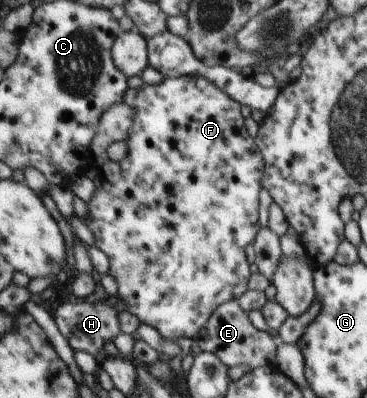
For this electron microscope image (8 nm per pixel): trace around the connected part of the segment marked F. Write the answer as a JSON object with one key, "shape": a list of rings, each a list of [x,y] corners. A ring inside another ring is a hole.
{"shape":[[[188,75],[181,76],[178,78],[170,78],[167,79],[159,85],[156,86],[148,86],[144,84],[140,89],[137,90],[137,96],[134,100],[135,115],[134,115],[134,124],[131,130],[131,135],[126,144],[128,144],[128,153],[126,157],[119,162],[109,161],[106,162],[103,166],[97,167],[98,169],[98,178],[101,180],[101,188],[98,190],[94,190],[91,200],[89,201],[89,205],[91,211],[89,212],[89,216],[84,219],[86,220],[86,226],[90,228],[92,234],[94,235],[95,244],[100,249],[103,250],[110,258],[111,258],[111,274],[116,280],[116,284],[118,286],[118,290],[116,292],[116,298],[118,298],[118,305],[121,305],[123,302],[126,303],[126,310],[131,314],[135,314],[138,316],[140,322],[150,325],[154,329],[160,332],[161,336],[164,339],[172,339],[176,340],[176,338],[186,338],[190,339],[195,338],[196,335],[200,334],[200,332],[205,328],[206,323],[209,322],[214,312],[217,311],[218,307],[221,307],[223,304],[229,303],[230,301],[239,301],[242,296],[246,294],[246,290],[248,290],[248,282],[250,282],[250,276],[252,276],[252,270],[250,270],[250,262],[248,262],[248,258],[246,258],[246,246],[248,244],[252,244],[254,240],[256,240],[256,236],[258,236],[258,218],[260,218],[260,180],[265,178],[264,174],[264,157],[260,158],[260,147],[258,146],[255,138],[249,133],[249,129],[247,128],[246,118],[243,115],[242,108],[243,106],[237,100],[234,100],[233,97],[229,95],[229,93],[224,92],[221,88],[218,88],[213,82],[210,82],[207,78],[199,77],[198,75]]]}

